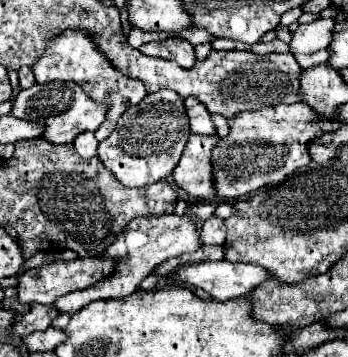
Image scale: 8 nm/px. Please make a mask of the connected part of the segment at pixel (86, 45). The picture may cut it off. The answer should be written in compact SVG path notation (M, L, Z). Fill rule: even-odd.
M69 29L61 37L51 41L47 45L43 57L39 57L39 61L33 65L33 73L35 73L37 83L75 81L85 89L85 93L91 99L103 101L109 105L107 119L95 131L95 137L99 141L103 141L105 137L109 137L113 133L117 119L127 111L127 107L137 105L147 95L143 83L139 83L137 79L129 79L127 75L121 75L121 71L117 71L117 67L113 67L113 63L109 63L109 59L105 59L105 53L97 47L97 43L93 43L93 35L89 35L87 31Z

